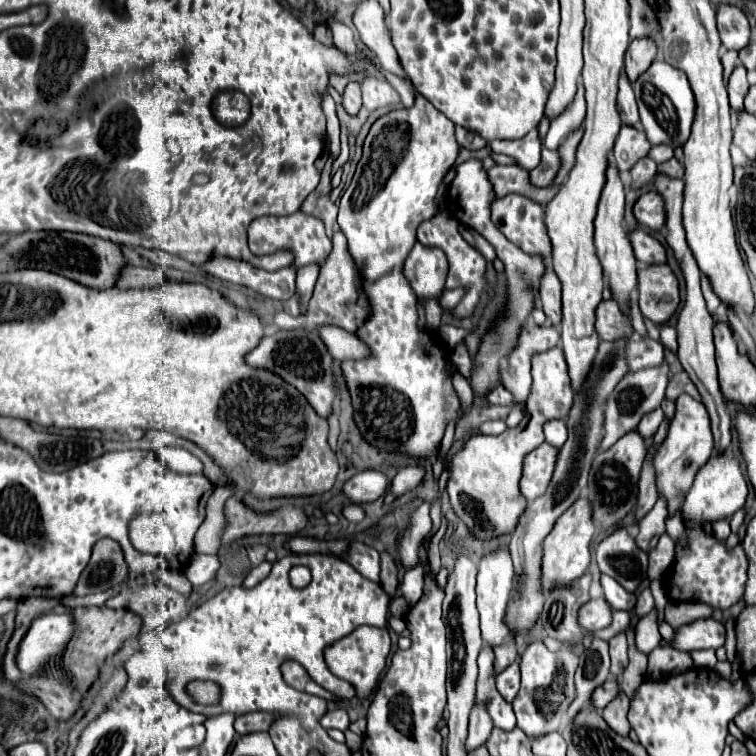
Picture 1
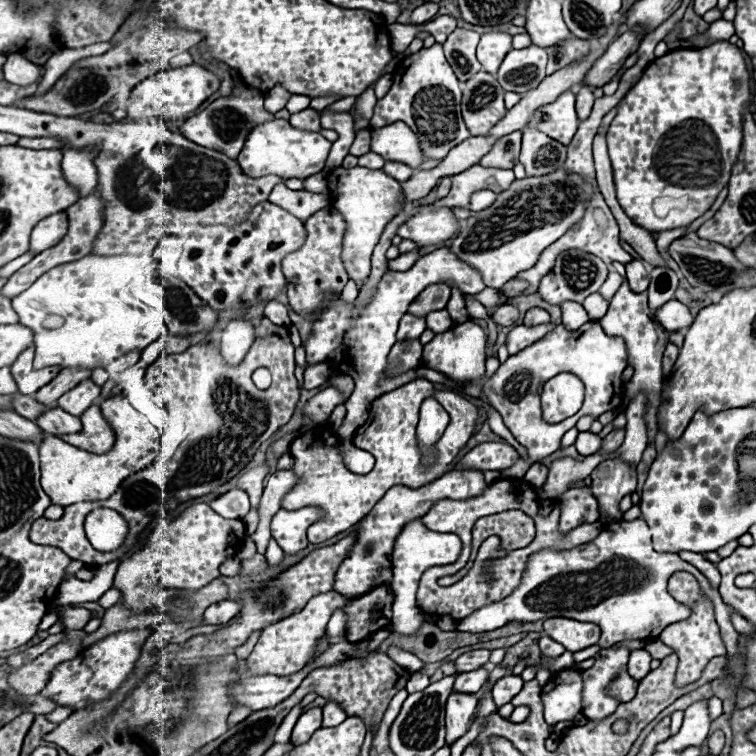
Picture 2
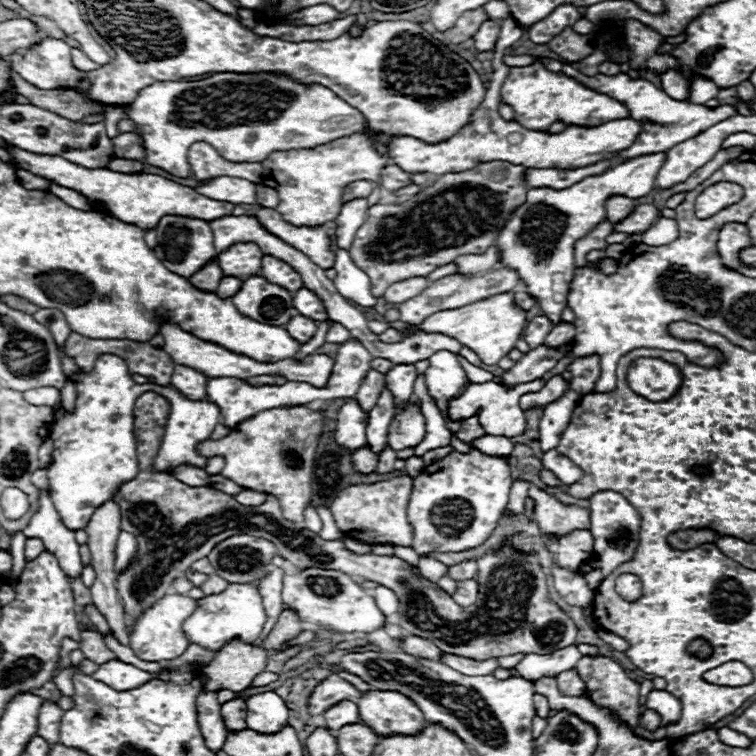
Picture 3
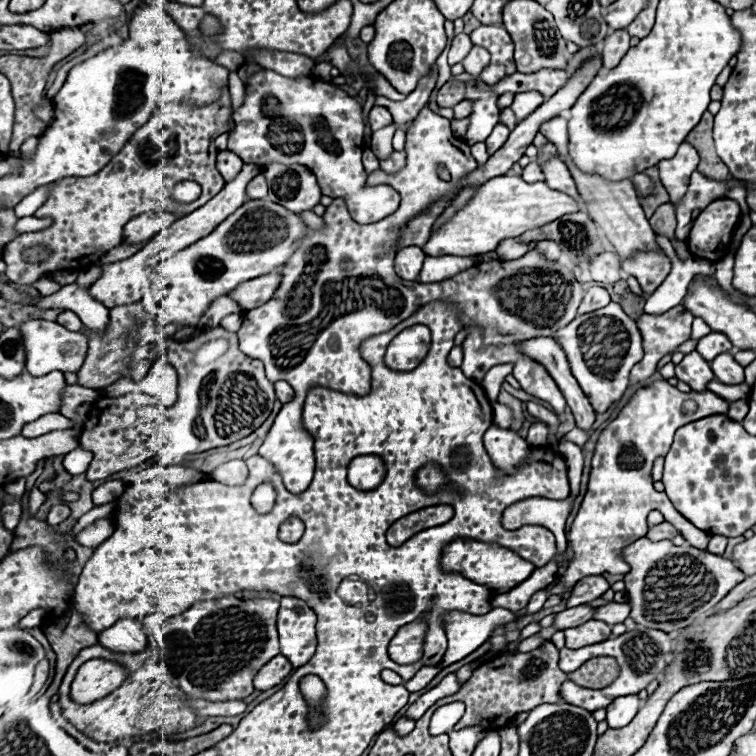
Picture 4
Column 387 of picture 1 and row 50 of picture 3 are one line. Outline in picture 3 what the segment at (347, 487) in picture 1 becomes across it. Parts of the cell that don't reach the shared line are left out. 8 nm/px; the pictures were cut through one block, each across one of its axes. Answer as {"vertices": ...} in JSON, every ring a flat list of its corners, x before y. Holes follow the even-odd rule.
{"vertices":[[490,20,482,22,482,26,474,34,474,48,478,52,494,50,496,40,498,40,498,32,500,32,500,24,498,22,490,22]]}

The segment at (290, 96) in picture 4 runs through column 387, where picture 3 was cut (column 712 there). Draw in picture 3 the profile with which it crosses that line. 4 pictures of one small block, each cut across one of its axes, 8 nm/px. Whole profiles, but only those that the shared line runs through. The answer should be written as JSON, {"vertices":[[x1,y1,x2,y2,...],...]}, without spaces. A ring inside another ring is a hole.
{"vertices":[[720,182,710,188,706,188,698,198,696,198,696,216,698,218,710,218,718,214,718,210,724,210,726,206,732,206,740,202,744,196,744,190,738,184,732,182]]}

